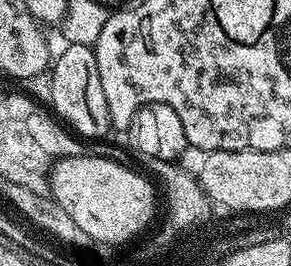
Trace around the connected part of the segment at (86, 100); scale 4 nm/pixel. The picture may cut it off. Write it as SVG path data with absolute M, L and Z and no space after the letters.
M67 43L61 54L55 55L50 66L52 74L52 104L51 109L81 139L100 138L112 130L110 108L106 106L106 95L102 89L102 76L98 76L98 60L93 47L86 44Z

